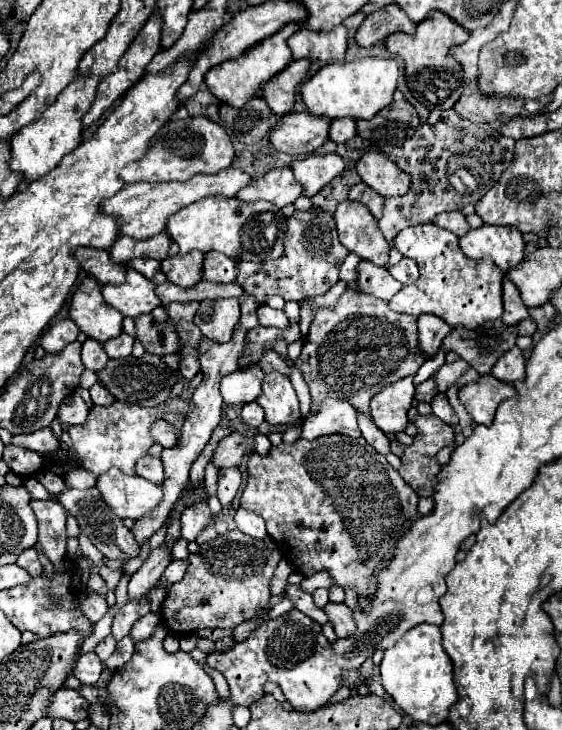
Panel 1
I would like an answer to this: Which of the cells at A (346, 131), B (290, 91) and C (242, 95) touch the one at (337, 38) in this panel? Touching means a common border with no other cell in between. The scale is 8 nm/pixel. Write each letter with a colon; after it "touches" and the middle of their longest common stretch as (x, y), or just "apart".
A: apart
B: touches (304, 58)
C: touches (288, 43)

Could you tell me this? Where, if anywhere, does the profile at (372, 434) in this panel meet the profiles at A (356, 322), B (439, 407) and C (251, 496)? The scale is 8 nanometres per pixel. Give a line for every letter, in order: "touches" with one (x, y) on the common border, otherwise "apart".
A: touches (364, 413)
B: apart
C: touches (373, 446)

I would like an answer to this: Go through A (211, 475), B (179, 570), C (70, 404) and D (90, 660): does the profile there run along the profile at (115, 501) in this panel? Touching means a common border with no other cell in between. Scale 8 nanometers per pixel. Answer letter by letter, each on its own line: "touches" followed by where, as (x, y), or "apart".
A: apart
B: apart
C: apart
D: apart

